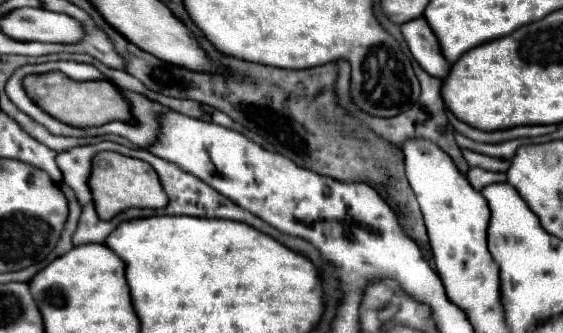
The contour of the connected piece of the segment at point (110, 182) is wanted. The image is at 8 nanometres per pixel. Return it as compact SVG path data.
M101 152L99 156L95 156L89 186L101 220L111 220L113 216L117 216L127 208L165 208L169 202L159 182L159 176L151 164L117 152Z

